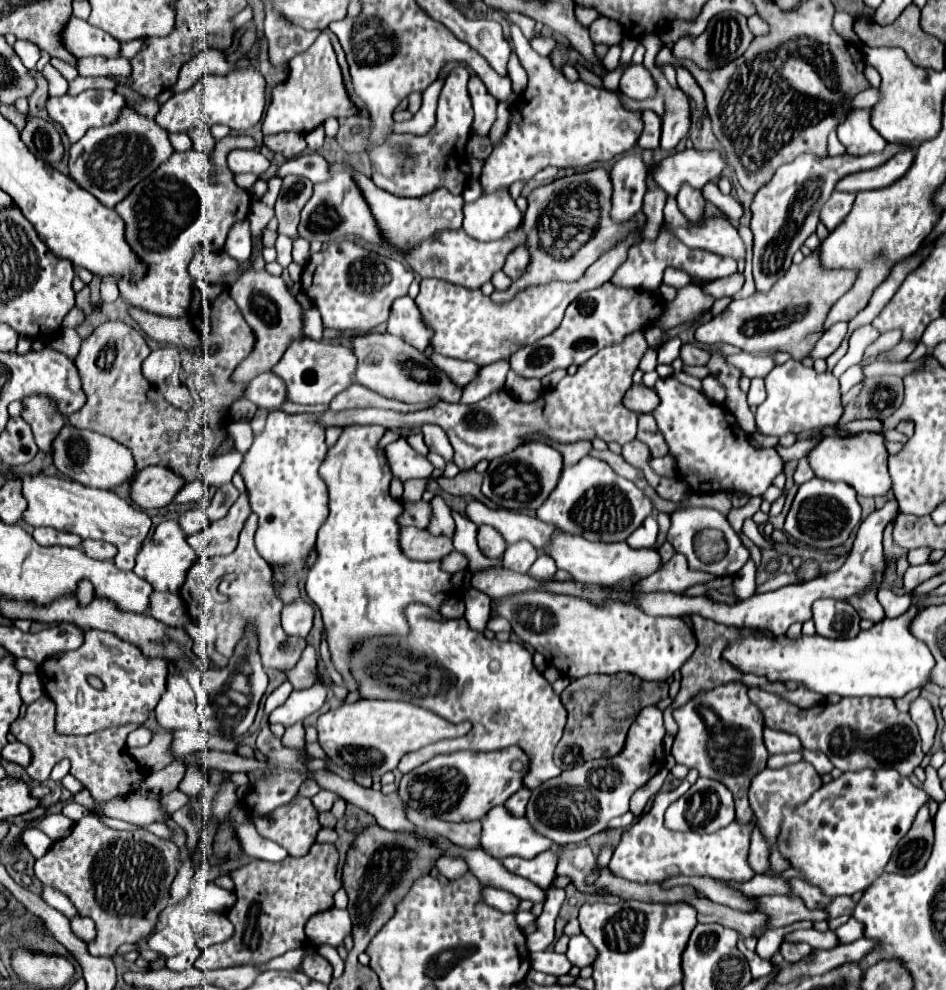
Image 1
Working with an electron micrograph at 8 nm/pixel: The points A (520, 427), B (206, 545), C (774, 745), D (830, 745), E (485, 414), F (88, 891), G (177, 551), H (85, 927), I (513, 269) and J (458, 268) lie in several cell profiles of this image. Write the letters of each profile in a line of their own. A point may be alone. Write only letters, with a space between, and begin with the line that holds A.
A E
B
C
D
F
G
H
I
J

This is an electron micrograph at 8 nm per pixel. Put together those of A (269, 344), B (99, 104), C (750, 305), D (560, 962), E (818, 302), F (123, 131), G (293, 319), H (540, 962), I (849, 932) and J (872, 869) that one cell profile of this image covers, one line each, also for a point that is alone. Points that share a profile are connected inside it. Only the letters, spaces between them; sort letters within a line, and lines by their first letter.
A G
B
C E
D H
F
I
J

